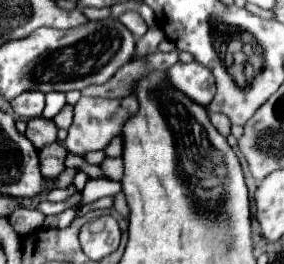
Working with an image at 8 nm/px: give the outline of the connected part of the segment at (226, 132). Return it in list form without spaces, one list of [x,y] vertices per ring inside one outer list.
[[[210,114],[210,120],[214,124],[214,128],[222,134],[222,136],[230,136],[230,120],[226,120],[226,116],[222,114]]]

